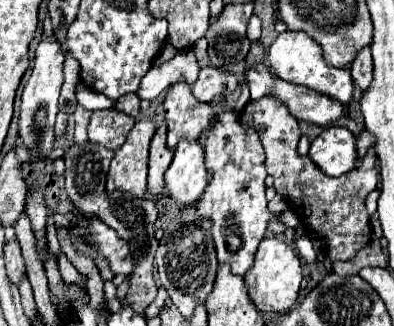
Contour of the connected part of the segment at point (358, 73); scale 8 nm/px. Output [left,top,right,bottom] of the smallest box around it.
[351,48,373,90]

